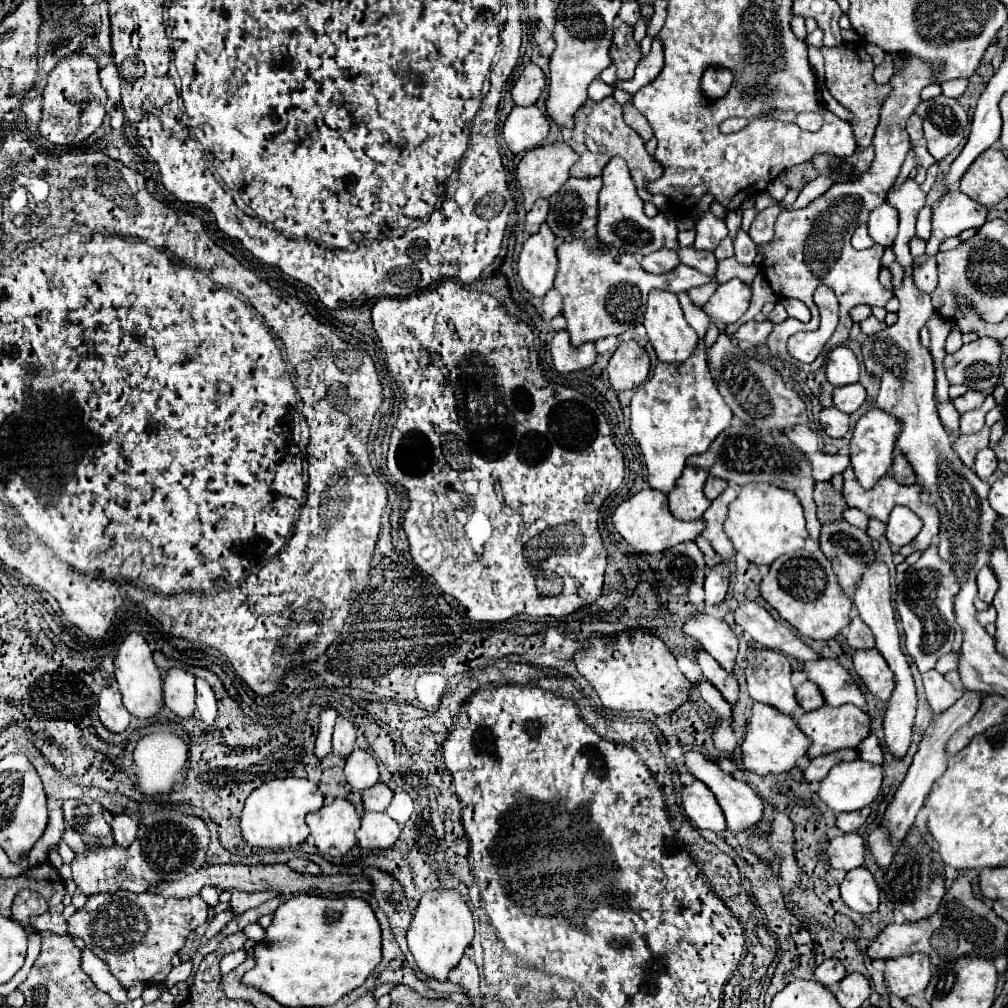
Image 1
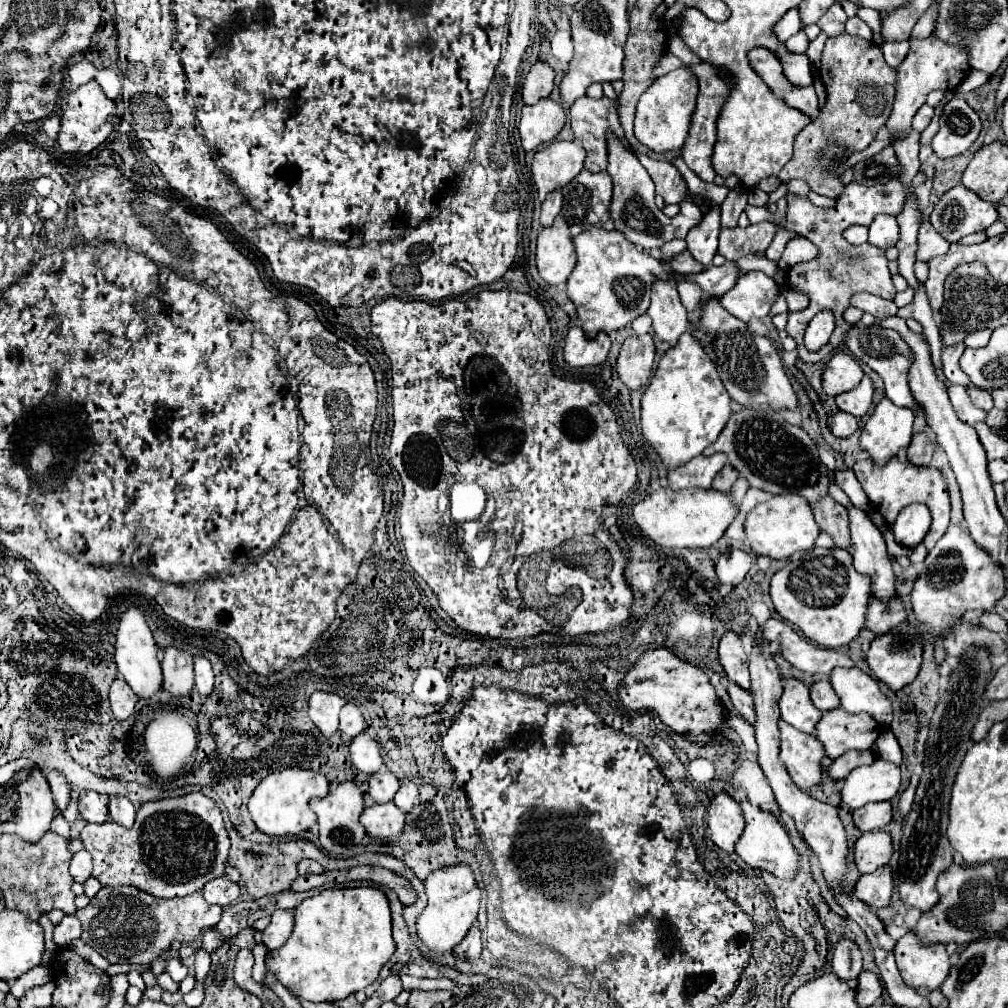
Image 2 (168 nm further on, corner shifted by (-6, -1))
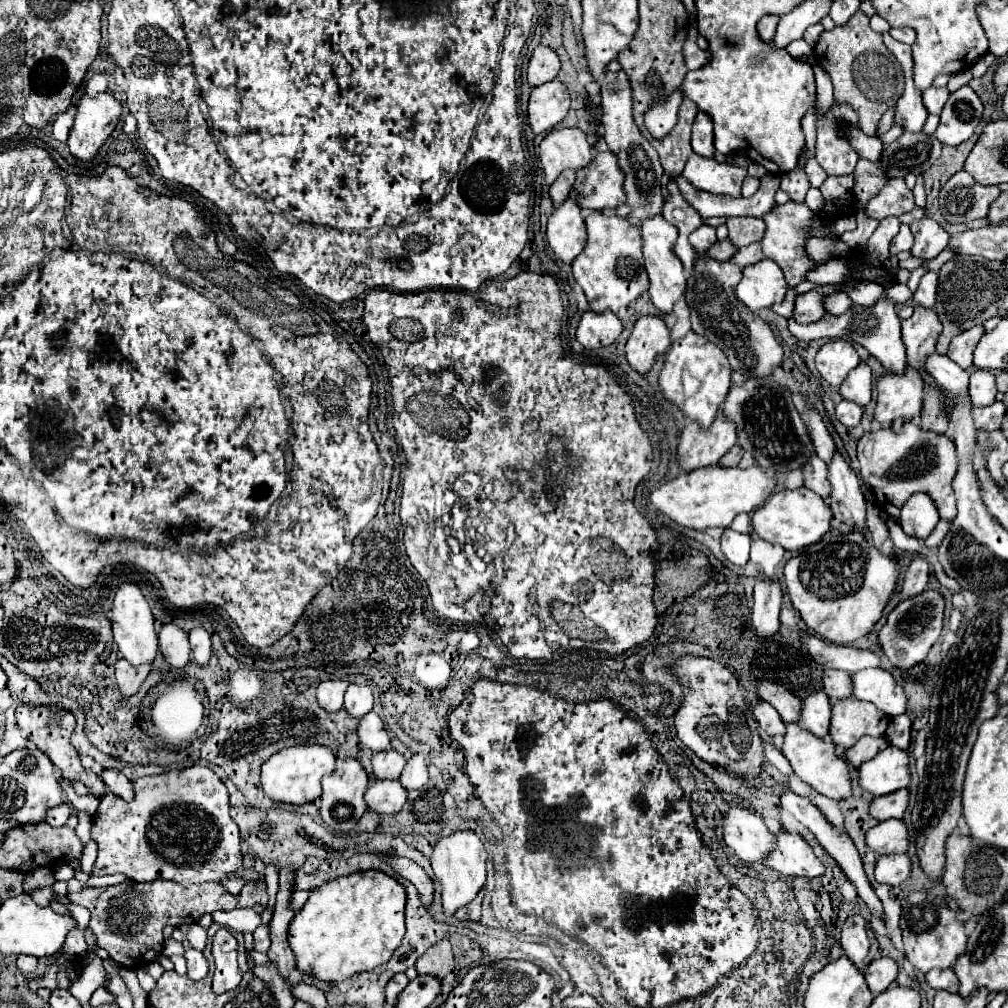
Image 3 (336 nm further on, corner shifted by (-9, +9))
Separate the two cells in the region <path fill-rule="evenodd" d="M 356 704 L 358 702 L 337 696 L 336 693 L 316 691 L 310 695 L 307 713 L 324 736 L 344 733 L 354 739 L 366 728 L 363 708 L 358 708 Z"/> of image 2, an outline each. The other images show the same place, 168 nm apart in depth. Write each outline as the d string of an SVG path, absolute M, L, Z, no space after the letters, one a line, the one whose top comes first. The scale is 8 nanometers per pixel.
M316 691L310 695L307 713L316 727L326 737L339 733L339 713L348 699L336 693Z
M348 700L346 705L340 709L339 713L339 733L348 735L350 739L358 736L358 733L364 731L366 724L362 717L362 706L356 706L358 702Z

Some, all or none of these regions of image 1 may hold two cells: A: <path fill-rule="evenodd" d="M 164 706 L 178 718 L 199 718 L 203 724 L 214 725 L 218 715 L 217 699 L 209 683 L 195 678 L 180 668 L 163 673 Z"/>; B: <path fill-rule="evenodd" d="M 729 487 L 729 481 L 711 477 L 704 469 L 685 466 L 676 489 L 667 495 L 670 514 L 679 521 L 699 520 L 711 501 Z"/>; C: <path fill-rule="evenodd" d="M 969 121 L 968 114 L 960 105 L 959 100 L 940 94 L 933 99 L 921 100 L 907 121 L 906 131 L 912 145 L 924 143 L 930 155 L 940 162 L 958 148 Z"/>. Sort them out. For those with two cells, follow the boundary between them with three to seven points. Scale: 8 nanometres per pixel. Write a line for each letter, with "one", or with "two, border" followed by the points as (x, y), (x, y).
A: two, border (195, 678), (194, 713), (196, 715)
B: two, border (708, 475), (702, 492), (710, 502)
C: two, border (913, 114), (916, 114), (922, 121), (924, 142)

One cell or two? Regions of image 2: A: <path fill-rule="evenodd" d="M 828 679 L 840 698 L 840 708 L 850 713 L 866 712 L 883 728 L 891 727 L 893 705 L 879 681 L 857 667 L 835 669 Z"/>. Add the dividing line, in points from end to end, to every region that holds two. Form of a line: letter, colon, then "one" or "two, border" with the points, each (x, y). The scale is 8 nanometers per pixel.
A: one

